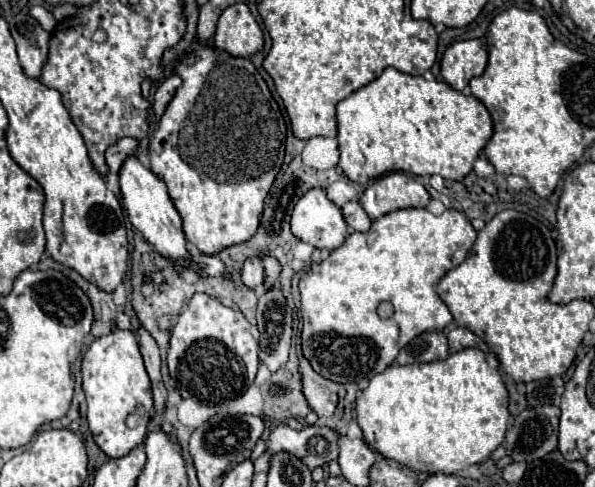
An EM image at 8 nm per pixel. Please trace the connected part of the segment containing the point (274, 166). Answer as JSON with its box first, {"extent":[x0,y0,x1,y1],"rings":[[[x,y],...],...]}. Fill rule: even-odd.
{"extent":[150,38,286,256],"rings":[[[194,38],[186,54],[176,62],[174,72],[182,78],[182,86],[176,88],[150,140],[150,168],[166,182],[174,208],[182,218],[186,240],[202,254],[212,256],[256,234],[266,194],[284,160],[286,124],[274,96],[250,58],[230,56],[226,50],[200,44],[198,38]]]}

